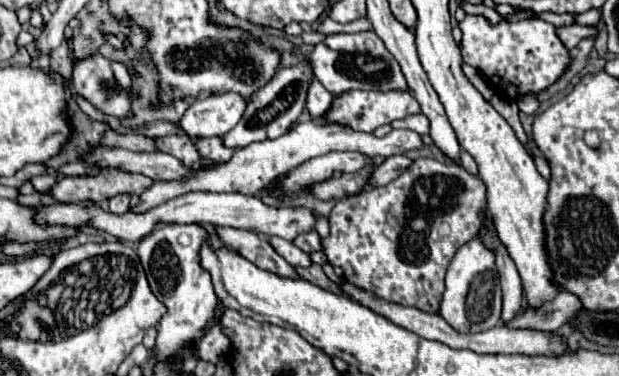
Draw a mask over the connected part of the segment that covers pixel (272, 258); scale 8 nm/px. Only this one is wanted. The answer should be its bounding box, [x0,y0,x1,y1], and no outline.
[217,228,301,280]

